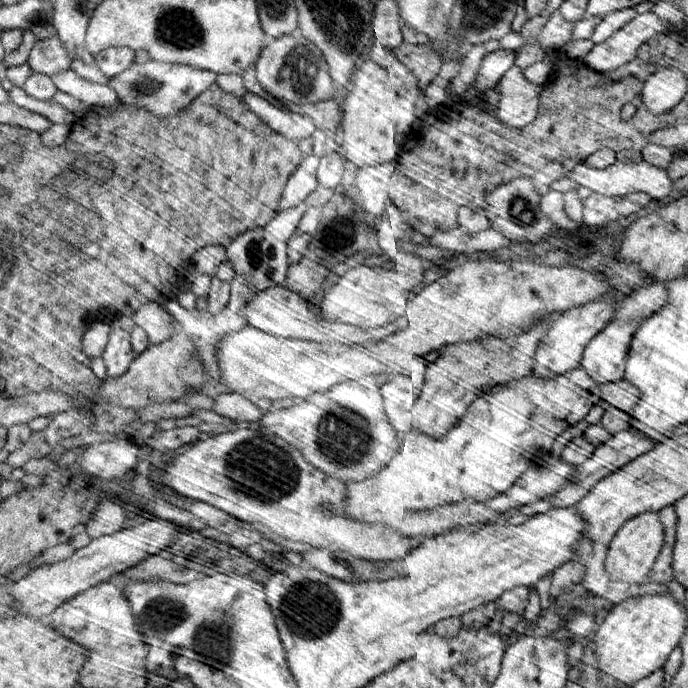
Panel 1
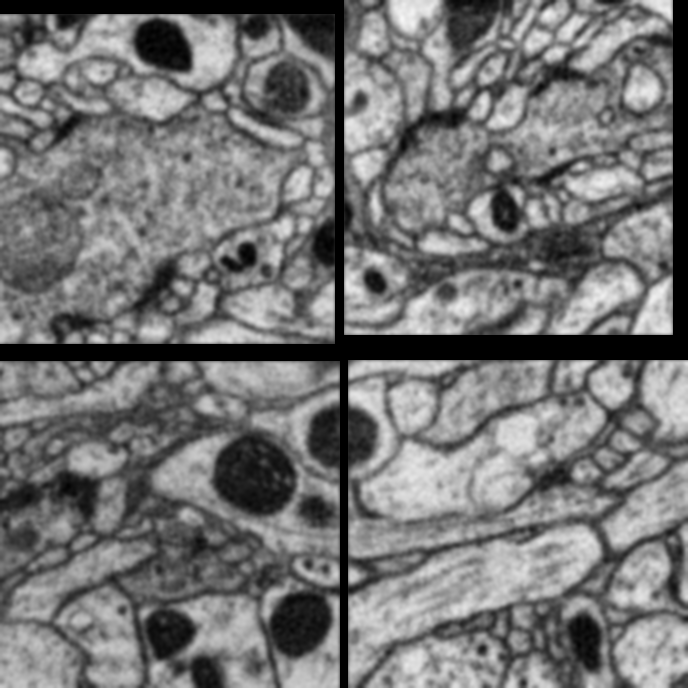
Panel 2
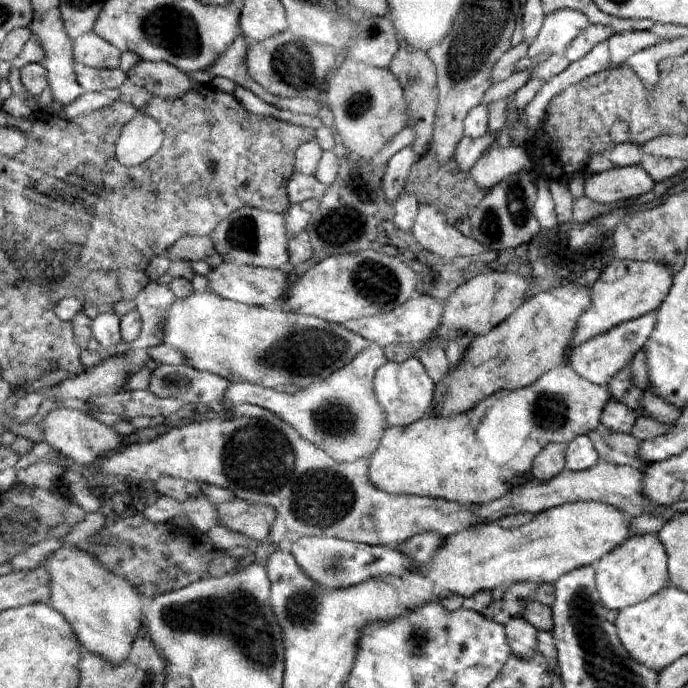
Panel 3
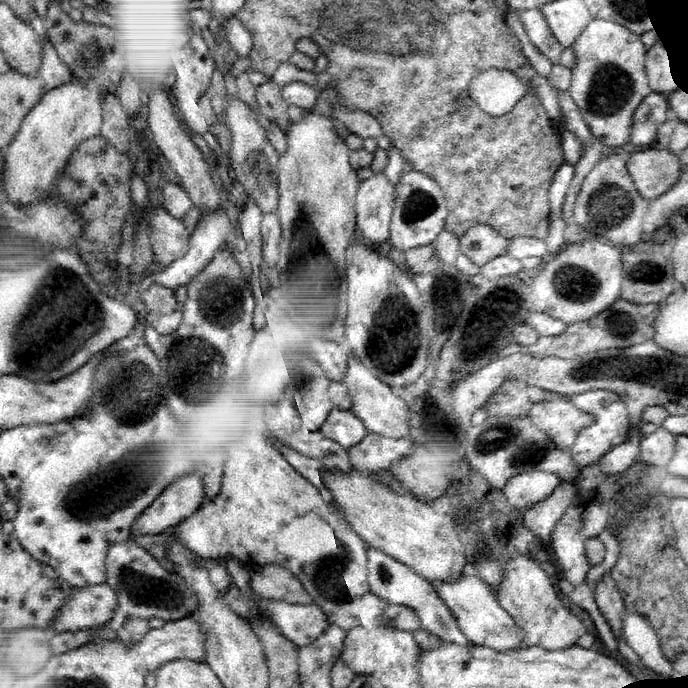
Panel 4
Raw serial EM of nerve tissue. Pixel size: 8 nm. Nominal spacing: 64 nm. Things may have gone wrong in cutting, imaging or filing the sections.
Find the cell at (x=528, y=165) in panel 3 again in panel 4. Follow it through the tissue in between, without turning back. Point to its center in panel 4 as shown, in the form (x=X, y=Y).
(x=557, y=419)

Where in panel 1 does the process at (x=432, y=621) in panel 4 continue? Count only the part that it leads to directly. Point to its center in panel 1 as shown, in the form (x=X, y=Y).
(x=604, y=359)

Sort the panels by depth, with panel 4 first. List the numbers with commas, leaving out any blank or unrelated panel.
4, 3, 2, 1

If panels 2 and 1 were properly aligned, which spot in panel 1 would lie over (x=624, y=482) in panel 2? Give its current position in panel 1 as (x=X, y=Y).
(x=616, y=459)

